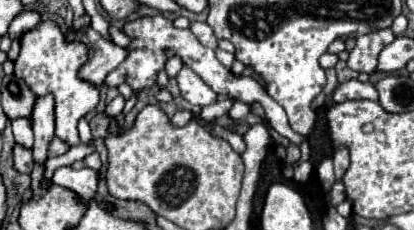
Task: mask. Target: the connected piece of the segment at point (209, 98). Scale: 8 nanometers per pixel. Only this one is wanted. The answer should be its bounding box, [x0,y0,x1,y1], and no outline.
[177,66,217,106]

